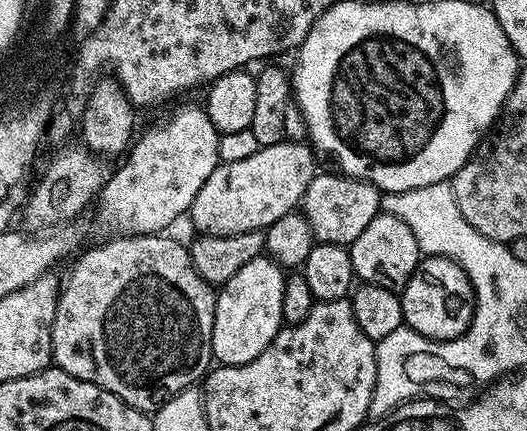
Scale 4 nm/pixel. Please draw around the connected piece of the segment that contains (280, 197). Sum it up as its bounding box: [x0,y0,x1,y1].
[190,141,318,235]

